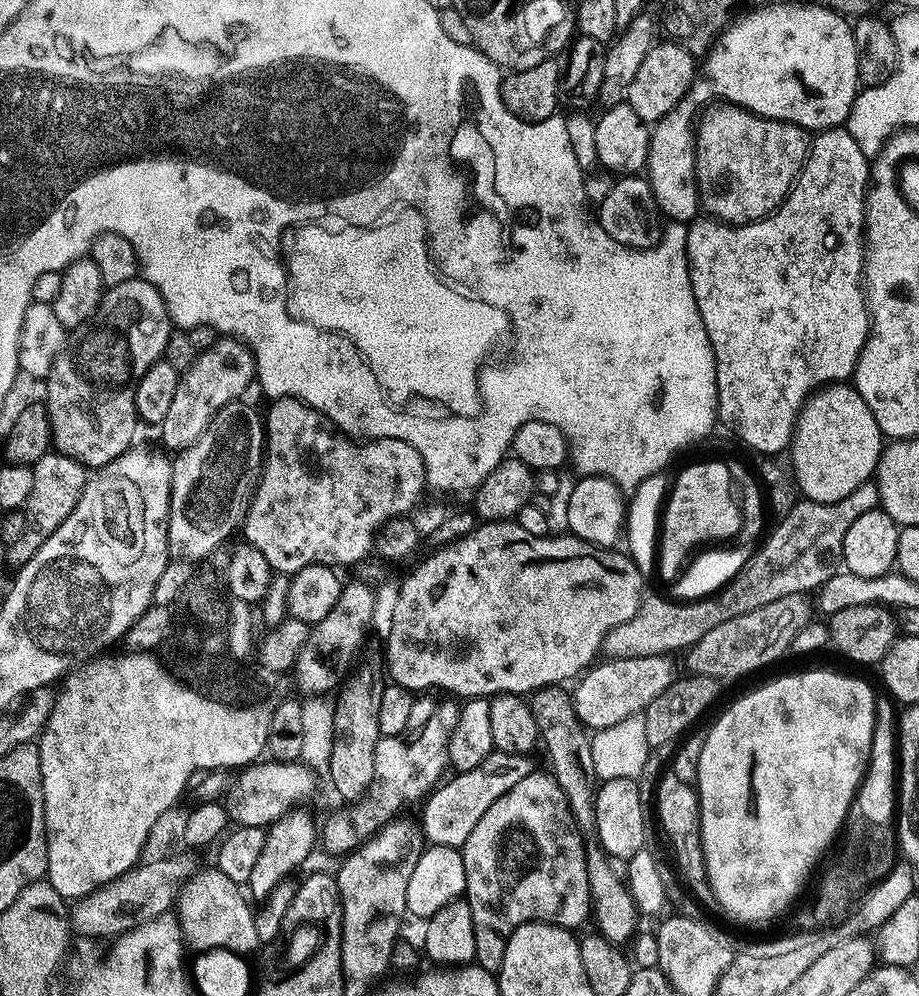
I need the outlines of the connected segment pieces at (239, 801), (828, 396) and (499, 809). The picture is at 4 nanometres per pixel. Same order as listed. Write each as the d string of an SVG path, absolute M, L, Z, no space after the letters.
M257 762L249 764L235 773L234 779L227 785L226 807L228 818L233 825L245 828L267 829L269 824L284 816L285 812L297 807L300 799L312 788L314 776L304 764L293 762L282 764L279 762Z
M837 382L817 388L797 412L790 472L803 499L837 504L873 479L881 451L882 433L870 406L851 383Z
M533 770L529 776L522 778L522 782L518 782L513 788L506 790L506 794L502 794L502 798L498 798L494 802L494 806L490 806L490 810L486 810L486 814L482 814L478 826L474 826L474 830L470 830L470 838L466 838L466 842L460 848L460 853L462 854L462 862L466 866L464 896L470 906L470 915L474 917L475 963L479 964L481 968L493 974L499 973L506 950L506 942L510 938L510 934L514 934L514 930L518 930L518 926L523 924L556 924L560 928L576 930L576 927L584 919L589 919L592 910L592 890L588 885L586 843L584 844L580 834L582 834L581 829L578 827L576 816L572 813L572 807L568 805L568 799L562 786L558 786L558 782L547 771L540 772L540 770Z

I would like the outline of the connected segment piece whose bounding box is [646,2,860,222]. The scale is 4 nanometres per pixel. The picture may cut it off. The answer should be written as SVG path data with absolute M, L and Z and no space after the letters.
M774 2L769 8L753 8L745 11L739 18L733 19L732 23L716 37L715 43L703 57L702 75L684 95L682 102L678 102L678 106L674 106L674 110L670 110L670 114L662 117L657 124L651 125L646 179L652 187L657 209L667 219L669 216L672 222L691 222L697 219L701 211L700 195L696 185L696 104L704 106L713 98L719 98L721 101L737 104L740 108L749 108L759 116L807 128L812 134L823 132L826 128L841 127L848 119L860 84L858 50L852 30L853 25L845 17L834 10L818 6L815 2Z

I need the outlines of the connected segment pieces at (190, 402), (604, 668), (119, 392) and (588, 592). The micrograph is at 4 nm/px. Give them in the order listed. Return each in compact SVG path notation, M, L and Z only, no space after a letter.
M234 336L219 337L211 347L203 349L181 373L174 399L170 402L169 412L160 425L165 449L172 452L188 448L204 433L213 414L222 406L233 403L248 386L255 381L256 360L247 344Z
M647 656L646 658L611 658L605 664L597 663L589 667L579 677L580 685L574 688L576 713L589 730L599 730L606 726L614 726L614 722L622 722L622 718L630 718L643 713L662 690L666 690L677 679L678 671L672 665L673 657Z
M137 278L130 282L122 282L118 286L108 288L101 295L100 306L96 312L89 318L85 324L80 325L71 333L70 339L63 350L54 358L52 369L48 371L44 388L44 397L42 403L48 409L48 425L52 428L52 444L55 451L61 452L64 456L69 456L71 460L77 460L79 464L83 464L85 469L95 470L103 464L108 464L114 458L118 458L121 454L133 447L136 436L136 424L138 425L138 417L136 414L136 391L138 390L138 382L142 382L142 374L146 374L146 370L150 370L150 366L154 366L156 361L161 359L166 350L167 340L170 338L174 329L172 320L168 317L168 311L164 305L162 294L158 294L158 290L154 285L143 278Z
M493 520L481 523L472 532L444 547L435 549L400 584L400 593L392 604L392 621L388 624L388 641L384 644L383 663L391 683L407 688L413 694L419 694L423 688L441 688L444 692L453 692L459 698L491 698L500 692L531 694L539 688L551 688L563 685L564 680L579 677L593 663L592 658L601 651L604 638L614 626L622 626L640 609L645 595L646 580L638 572L630 556L612 548L600 548L571 534L564 536L535 536L526 534L522 526L512 520Z

